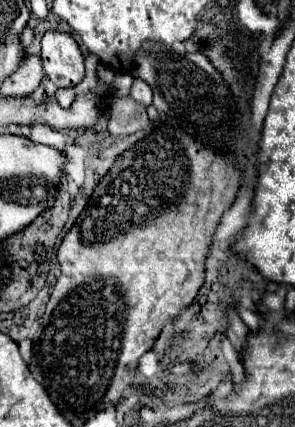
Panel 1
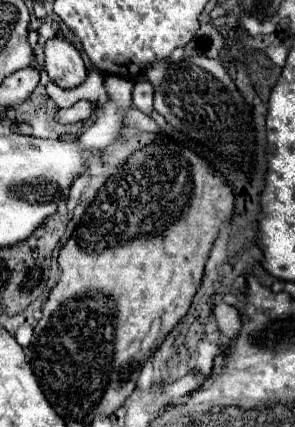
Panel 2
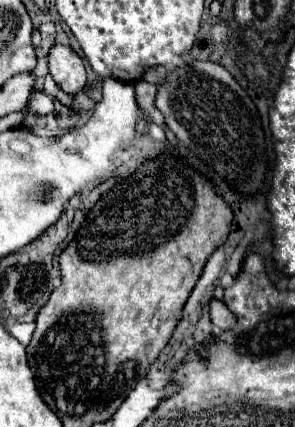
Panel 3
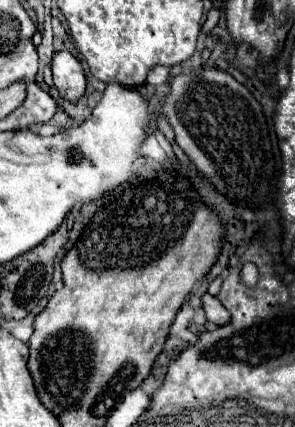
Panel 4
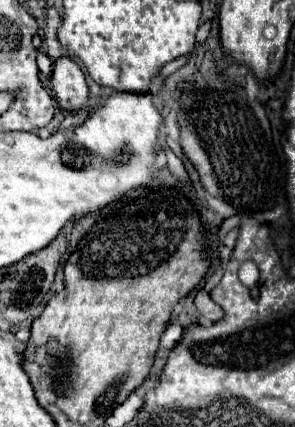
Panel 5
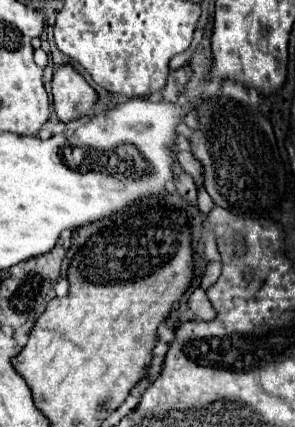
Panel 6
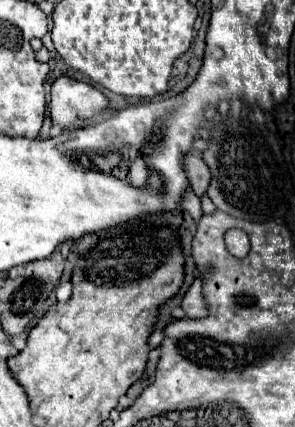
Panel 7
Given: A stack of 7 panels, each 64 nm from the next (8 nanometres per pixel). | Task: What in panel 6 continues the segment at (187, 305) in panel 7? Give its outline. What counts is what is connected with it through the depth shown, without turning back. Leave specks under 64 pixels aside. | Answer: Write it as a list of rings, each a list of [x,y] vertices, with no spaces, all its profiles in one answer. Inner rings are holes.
[[[198,288],[192,296],[190,296],[190,310],[194,312],[194,316],[198,320],[214,320],[216,318],[216,310],[212,308],[206,292],[202,288]]]

